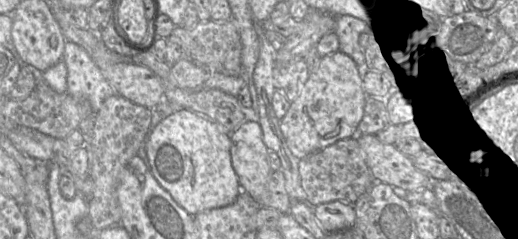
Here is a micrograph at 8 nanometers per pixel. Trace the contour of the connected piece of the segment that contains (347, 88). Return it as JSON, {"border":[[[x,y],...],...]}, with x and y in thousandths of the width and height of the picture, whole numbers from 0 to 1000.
{"border":[[[651,213],[622,238],[614,293],[598,305],[579,393],[541,502],[541,540],[562,640],[579,669],[654,586],[689,573],[707,406],[701,331],[676,234]]]}

